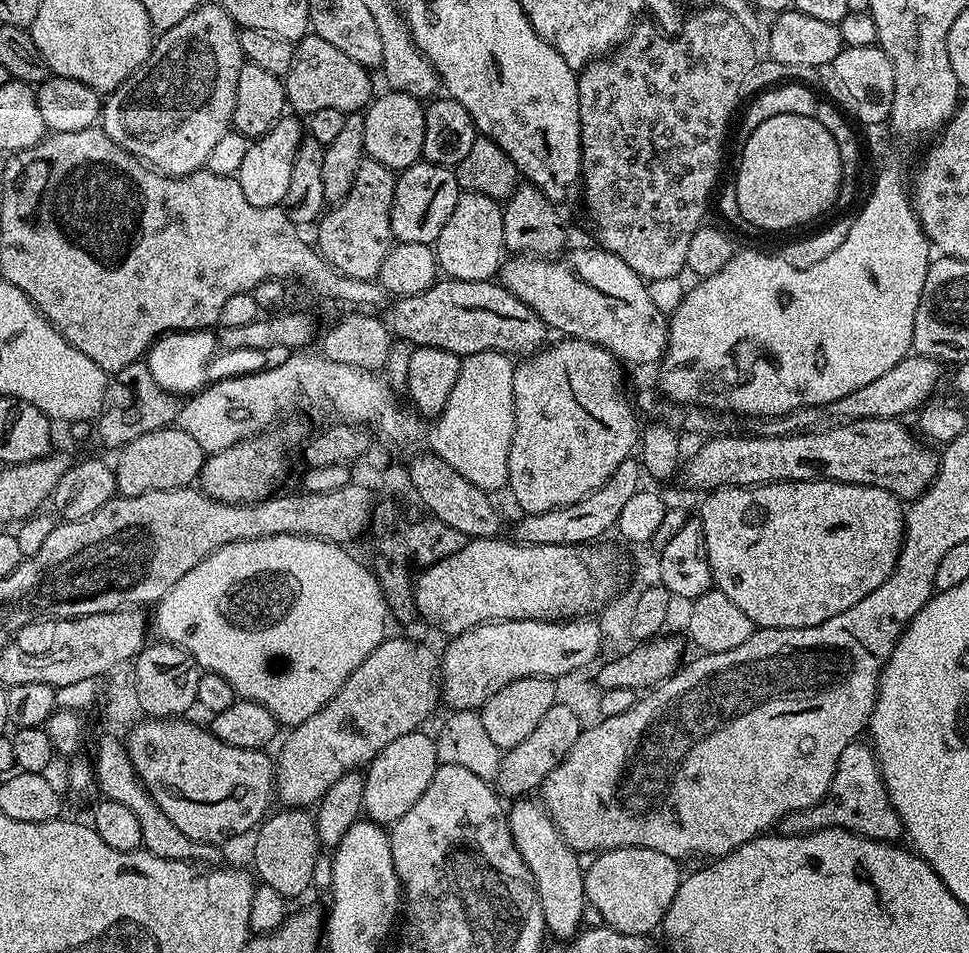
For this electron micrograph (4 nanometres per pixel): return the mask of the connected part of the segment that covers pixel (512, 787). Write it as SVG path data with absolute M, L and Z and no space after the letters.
M559 703L552 704L550 710L546 710L542 722L538 722L536 729L518 746L507 749L501 755L498 774L494 781L494 787L501 797L520 798L531 788L539 789L545 778L570 754L574 742L578 742L582 731L582 723L575 716L573 710Z

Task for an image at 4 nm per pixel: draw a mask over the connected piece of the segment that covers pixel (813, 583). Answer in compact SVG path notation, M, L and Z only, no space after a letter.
M786 480L775 484L757 484L754 488L717 488L703 497L704 505L698 512L698 518L706 534L706 550L715 587L745 612L757 629L761 628L809 628L818 626L842 610L850 610L854 602L866 598L894 570L900 547L904 541L904 513L902 502L894 494L878 486L865 484L844 484L841 480Z

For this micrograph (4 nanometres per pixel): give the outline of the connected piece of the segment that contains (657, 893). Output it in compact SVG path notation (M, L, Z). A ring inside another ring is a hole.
M618 847L605 849L597 853L591 860L592 864L585 867L584 895L587 903L600 914L607 927L618 930L619 933L635 936L649 935L663 923L666 910L674 900L677 886L682 879L679 861L661 854L648 847Z

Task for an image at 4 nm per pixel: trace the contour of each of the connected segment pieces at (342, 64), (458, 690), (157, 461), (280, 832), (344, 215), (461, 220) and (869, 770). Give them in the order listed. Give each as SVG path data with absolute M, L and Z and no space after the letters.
M314 34L303 36L296 44L294 62L283 77L287 107L301 114L314 110L342 110L347 114L367 109L374 96L372 76L369 69L342 54L338 46L330 46L326 38Z
M569 618L567 620L491 620L488 624L479 624L470 630L466 630L462 634L451 637L447 641L448 645L444 648L444 656L438 660L438 679L440 682L440 695L443 703L449 704L452 710L479 710L483 708L485 702L490 698L494 698L494 694L498 694L498 690L502 690L506 686L510 686L510 682L518 682L522 678L530 678L531 676L546 676L549 678L557 678L562 675L570 674L572 671L587 669L587 664L595 658L600 652L600 640L602 641L602 633L600 625L592 618Z
M178 426L159 428L134 442L125 444L115 453L116 490L121 496L150 494L154 490L174 490L187 488L197 483L204 465L206 454L186 430Z
M287 806L279 810L281 812L265 815L255 829L251 867L260 884L270 886L285 898L291 898L302 895L311 886L322 845L316 836L316 818L311 811Z
M365 158L362 166L358 166L358 178L354 178L350 194L346 194L339 204L329 207L315 225L315 247L324 261L343 276L355 280L379 277L382 262L394 243L390 230L390 206L394 202L396 177L397 173L382 166L382 162Z
M461 191L458 206L454 206L454 214L442 226L442 234L438 234L434 245L439 271L445 277L466 282L493 279L506 252L502 238L503 213L501 201L486 194Z
M853 742L842 750L842 758L838 758L838 766L834 770L834 778L830 795L819 800L814 806L794 810L780 819L778 832L781 836L805 836L827 828L841 828L871 840L896 842L905 835L902 822L894 810L876 761L876 753L871 743Z

